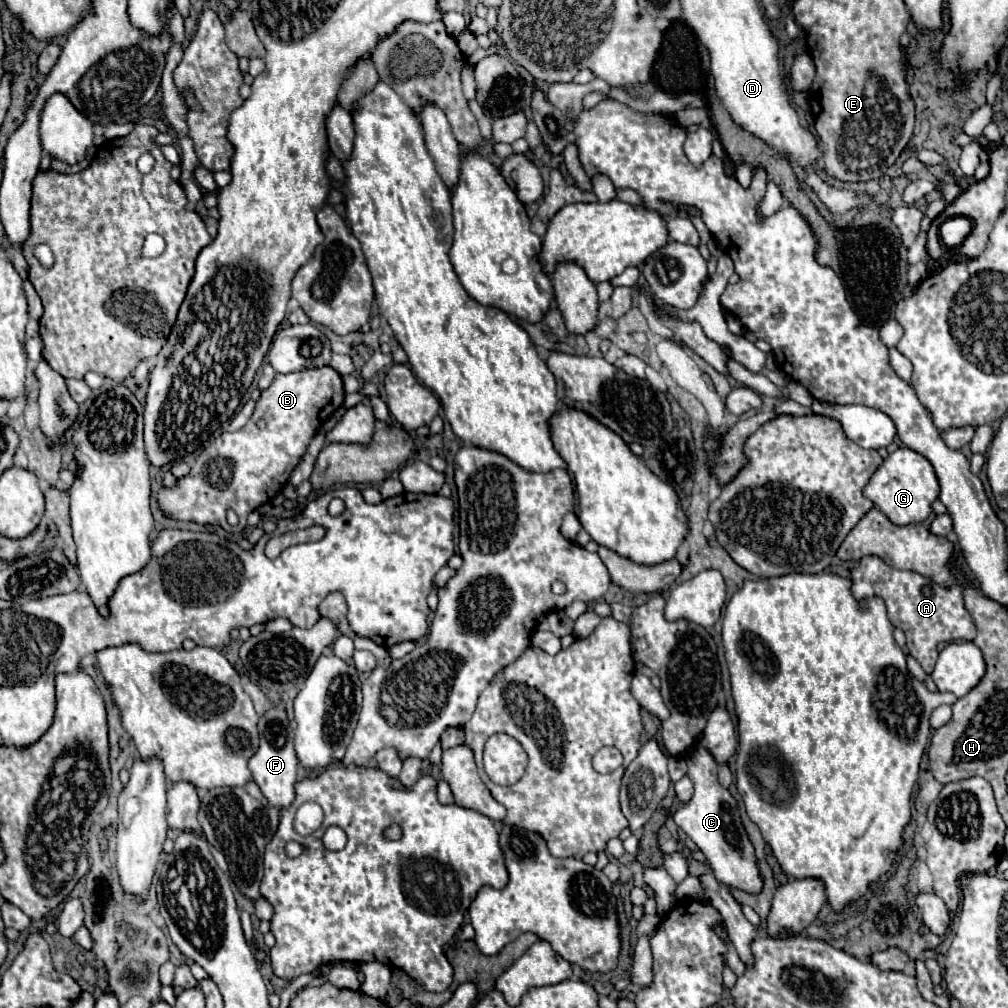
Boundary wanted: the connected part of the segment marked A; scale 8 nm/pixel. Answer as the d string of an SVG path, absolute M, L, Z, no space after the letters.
M864 556L858 562L858 566L852 570L850 580L852 580L854 598L858 600L870 598L870 596L884 598L892 626L898 626L904 630L910 656L914 656L920 662L926 674L934 670L936 646L940 642L974 640L976 636L976 626L972 622L972 616L964 608L960 582L950 584L950 586L940 586L932 582L932 578L926 578L918 572L896 570L878 556Z

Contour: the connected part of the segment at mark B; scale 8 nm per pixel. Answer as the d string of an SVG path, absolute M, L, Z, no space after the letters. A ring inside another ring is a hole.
M330 366L278 374L272 386L262 390L256 410L244 428L236 432L222 432L222 436L212 440L206 450L200 452L192 470L180 478L176 486L164 486L158 490L158 508L172 520L190 520L222 526L226 532L244 532L248 528L248 514L282 492L318 426L336 412L336 398L342 402L344 388L340 374ZM260 418L266 418L264 430L256 426L256 420ZM218 464L222 464L222 476ZM228 510L238 514L238 526L230 526L226 522Z

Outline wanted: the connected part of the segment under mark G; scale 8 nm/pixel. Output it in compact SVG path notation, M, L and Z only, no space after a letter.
M910 448L894 450L884 464L872 474L870 482L864 488L864 496L880 508L890 522L904 526L904 524L920 524L932 514L932 502L938 498L940 486L932 464L918 452Z

